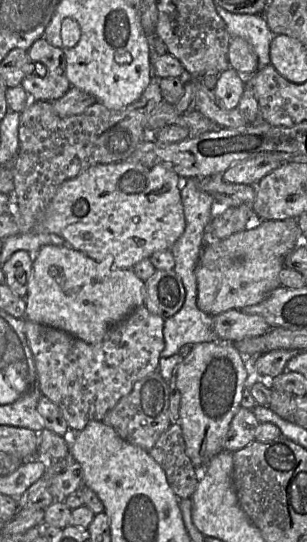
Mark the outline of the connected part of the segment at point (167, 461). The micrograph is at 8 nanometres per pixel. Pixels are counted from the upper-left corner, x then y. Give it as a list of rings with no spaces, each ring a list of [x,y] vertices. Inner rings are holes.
[[[171,424],[148,453],[165,471],[176,496],[179,499],[192,497],[201,478],[201,471],[194,467],[186,453],[180,424]]]

